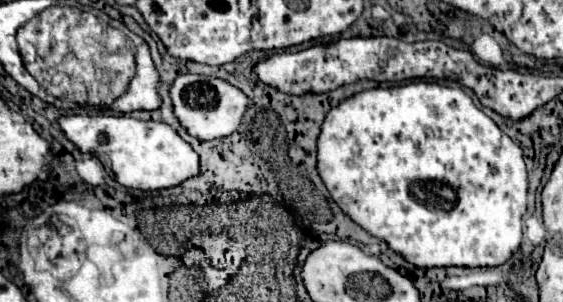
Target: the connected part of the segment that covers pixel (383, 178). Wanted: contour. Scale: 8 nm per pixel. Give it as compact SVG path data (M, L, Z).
M411 82L403 86L391 86L391 88L371 88L357 92L343 102L339 102L335 108L331 108L321 124L321 134L317 138L317 170L327 186L331 198L337 202L337 206L353 220L357 222L365 232L369 232L375 238L381 238L387 242L391 250L401 254L407 262L419 266L419 268L433 268L433 266L499 266L521 244L521 218L527 210L527 168L523 162L521 148L503 134L497 124L483 114L473 100L461 90L461 88L447 88L435 82Z

